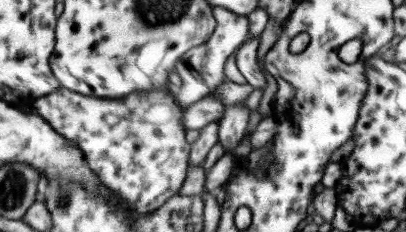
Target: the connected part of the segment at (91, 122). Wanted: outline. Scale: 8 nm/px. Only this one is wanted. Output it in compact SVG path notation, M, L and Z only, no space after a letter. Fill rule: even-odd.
M60 86L56 92L40 97L33 103L32 109L64 139L78 144L84 151L88 168L138 214L149 214L157 210L167 199L178 194L186 181L191 145L186 142L187 131L184 131L182 125L185 109L176 105L171 91L128 95L126 99L94 99Z

